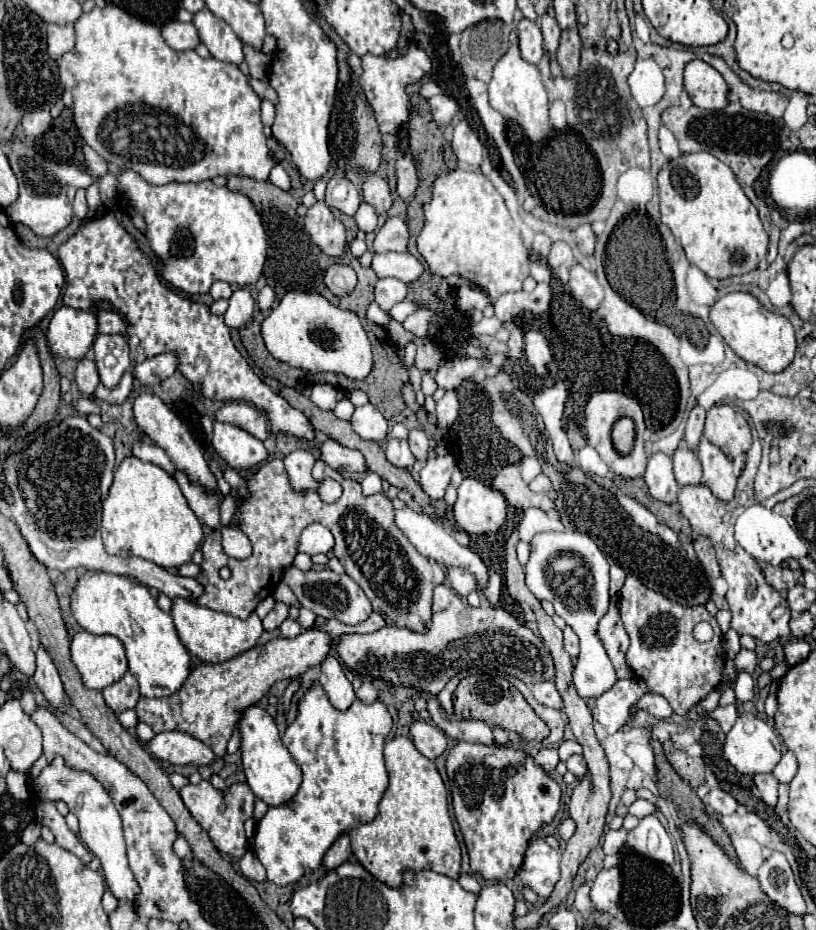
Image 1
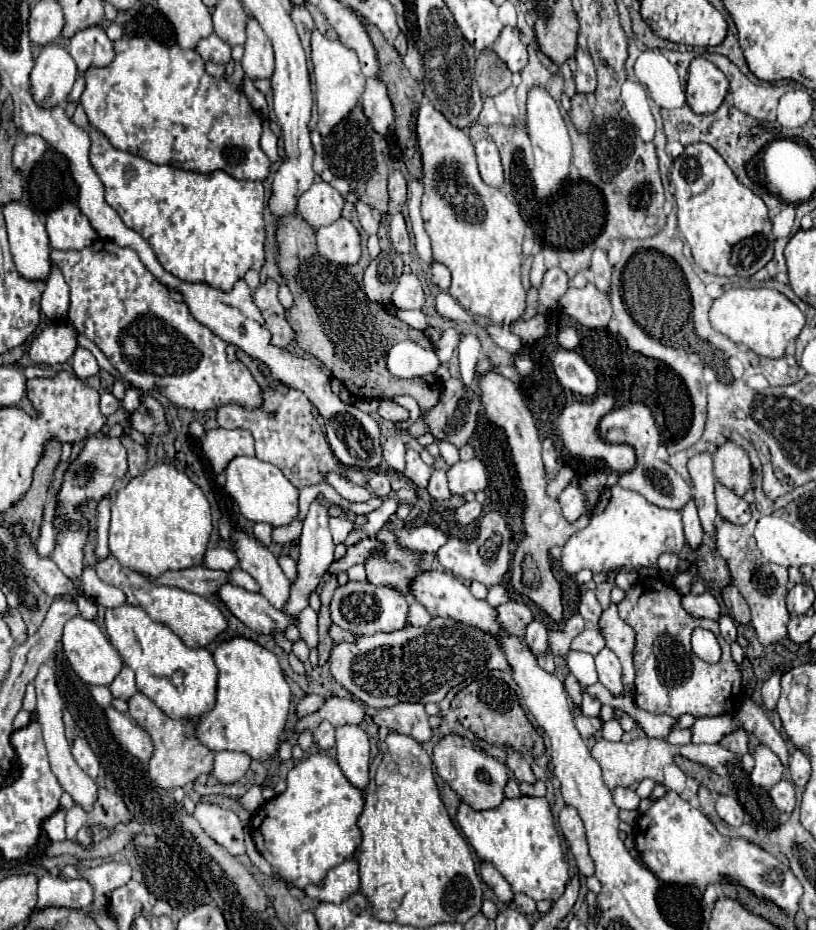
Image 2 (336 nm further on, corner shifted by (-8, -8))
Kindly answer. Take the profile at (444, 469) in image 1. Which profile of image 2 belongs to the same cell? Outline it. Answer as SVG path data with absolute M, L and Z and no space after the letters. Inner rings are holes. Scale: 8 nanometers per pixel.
M472 458L468 462L456 462L448 470L448 482L452 494L464 494L468 490L478 492L488 486L486 468L478 458Z

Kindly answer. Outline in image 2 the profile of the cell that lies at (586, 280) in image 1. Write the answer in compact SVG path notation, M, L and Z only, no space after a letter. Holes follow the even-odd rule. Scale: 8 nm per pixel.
M588 284L586 288L568 288L568 292L560 298L560 308L586 328L604 330L612 318L608 296L594 284Z

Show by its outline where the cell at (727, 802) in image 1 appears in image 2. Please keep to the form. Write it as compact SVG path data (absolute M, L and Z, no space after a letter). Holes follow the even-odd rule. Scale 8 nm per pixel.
M728 794L718 796L718 800L716 800L716 812L730 826L740 826L742 824L744 808L740 806L740 802L736 798L732 798Z

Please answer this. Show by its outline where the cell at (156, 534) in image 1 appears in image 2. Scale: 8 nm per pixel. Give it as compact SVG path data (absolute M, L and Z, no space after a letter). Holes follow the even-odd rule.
M158 464L132 478L114 496L110 520L110 554L126 568L160 576L166 570L200 566L212 534L210 504L202 490L170 464Z

